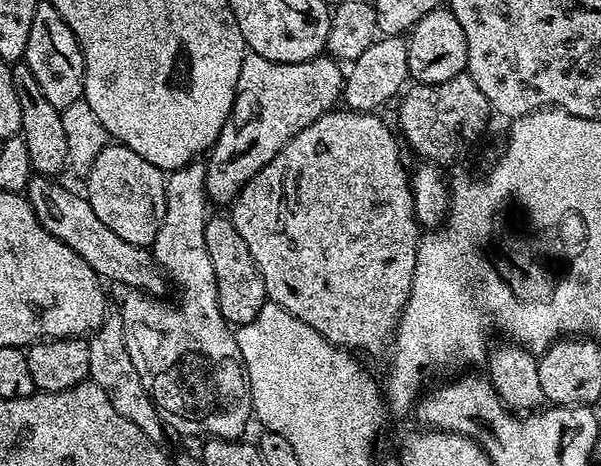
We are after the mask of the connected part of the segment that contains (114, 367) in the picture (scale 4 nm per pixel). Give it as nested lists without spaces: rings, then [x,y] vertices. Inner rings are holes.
[[[118,314],[107,315],[101,326],[89,337],[88,362],[90,363],[89,379],[100,390],[108,394],[108,402],[116,406],[116,414],[120,418],[128,418],[128,422],[136,422],[152,442],[161,445],[164,425],[154,400],[144,390],[144,382],[140,382],[140,374],[136,374],[136,366],[132,366],[132,358],[128,358],[128,346],[124,342],[124,330],[122,329],[122,317]]]

